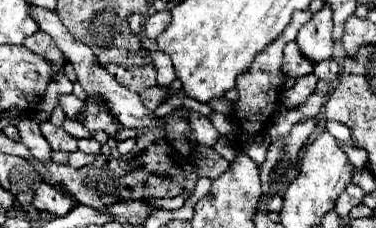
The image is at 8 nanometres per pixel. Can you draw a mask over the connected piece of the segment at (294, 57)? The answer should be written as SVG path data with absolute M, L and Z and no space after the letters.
M289 42L283 48L283 66L281 72L289 78L301 78L313 72L313 64L307 64L307 60L303 60L303 54L299 52L295 42Z

